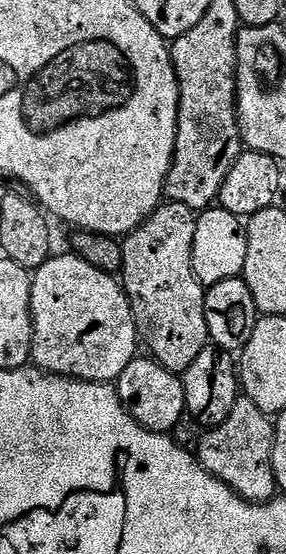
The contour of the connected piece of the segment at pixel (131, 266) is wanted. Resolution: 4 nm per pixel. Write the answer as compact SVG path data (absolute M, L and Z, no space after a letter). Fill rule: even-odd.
M166 201L157 207L156 212L143 223L136 226L130 234L124 235L121 242L122 268L119 281L124 289L127 300L131 304L133 319L137 325L138 339L143 343L148 353L163 368L175 375L184 375L203 348L210 345L207 316L205 315L206 287L195 276L195 268L191 264L191 248L195 248L195 224L197 214L187 208L187 204Z

